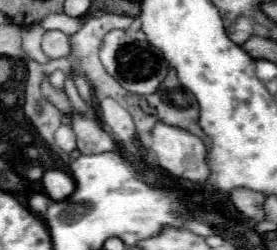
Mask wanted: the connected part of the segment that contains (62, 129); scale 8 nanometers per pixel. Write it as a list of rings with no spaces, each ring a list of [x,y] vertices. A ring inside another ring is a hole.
[[[61,124],[61,126],[57,128],[57,132],[55,132],[55,140],[57,140],[57,144],[59,144],[65,152],[75,150],[75,132],[71,130],[71,126]]]

